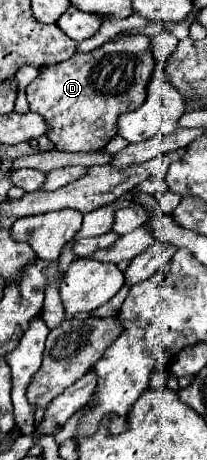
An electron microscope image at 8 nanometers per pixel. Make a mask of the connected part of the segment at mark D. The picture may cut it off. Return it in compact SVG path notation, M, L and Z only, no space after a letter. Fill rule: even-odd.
M130 35L118 41L108 41L90 53L76 53L72 59L44 69L26 87L30 111L42 115L48 123L46 137L54 143L54 149L86 153L100 151L118 135L116 119L144 103L152 69L154 55L150 37Z

